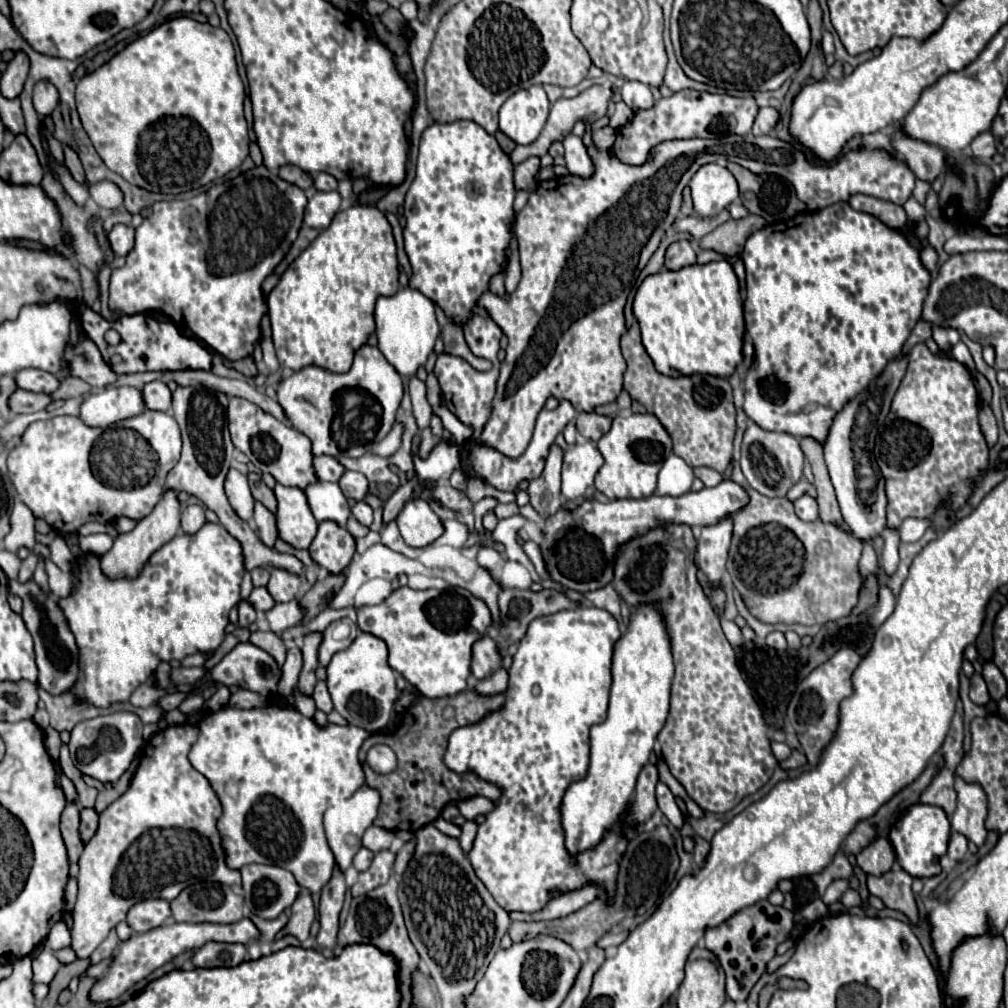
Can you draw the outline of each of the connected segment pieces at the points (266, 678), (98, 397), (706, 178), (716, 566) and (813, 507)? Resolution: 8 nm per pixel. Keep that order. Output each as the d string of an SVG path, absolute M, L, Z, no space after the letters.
M239 643L213 669L211 679L221 685L237 685L263 697L277 695L281 669L275 659L253 643Z
M123 385L123 387L105 387L101 393L91 393L81 405L81 419L91 427L107 427L117 421L135 417L143 413L145 399L141 389Z
M717 163L703 165L689 183L695 213L699 217L713 217L729 203L739 199L739 185L727 167Z
M723 517L719 523L701 529L701 535L697 539L699 541L697 561L709 581L721 581L723 577L727 551L731 545L731 535L733 535L731 517Z
M801 495L799 499L793 501L795 505L795 513L799 519L803 521L815 521L819 517L819 511L817 511L817 501L811 497L811 495Z

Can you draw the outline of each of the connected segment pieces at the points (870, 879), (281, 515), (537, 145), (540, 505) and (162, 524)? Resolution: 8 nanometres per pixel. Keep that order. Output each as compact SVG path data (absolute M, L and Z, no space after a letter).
M893 863L893 867L881 877L867 875L867 887L871 895L877 895L885 907L901 911L911 925L919 925L919 907L911 891L911 881L913 877L905 873L899 863Z
M275 485L277 497L277 529L279 537L297 549L307 549L317 533L317 519L313 517L307 495L299 487Z
M593 85L593 87L585 89L583 93L579 93L577 97L571 97L571 99L557 99L557 101L551 105L549 119L547 119L547 123L545 123L545 127L543 127L543 131L541 131L539 139L537 139L537 141L533 141L531 145L517 145L517 147L513 149L513 153L509 155L509 157L511 157L511 161L517 165L517 163L525 161L525 159L527 159L527 157L531 157L531 155L543 157L543 155L547 153L547 149L549 149L549 145L551 145L553 141L563 141L563 139L571 133L571 129L573 129L575 121L593 123L593 121L601 119L601 117L607 113L607 101L611 101L611 97L613 97L613 89L611 89L611 87Z
M553 445L541 477L529 483L527 493L531 497L531 507L541 517L551 517L561 509L561 461L563 451L557 445Z
M167 489L161 497L161 501L155 505L155 509L137 523L137 527L129 533L123 533L115 539L111 551L107 551L105 555L101 555L101 569L103 573L107 573L107 577L135 577L141 567L145 565L145 561L153 555L153 551L157 551L161 545L165 545L167 541L171 541L177 533L179 533L179 517L181 517L181 501L179 501L179 493L175 489Z

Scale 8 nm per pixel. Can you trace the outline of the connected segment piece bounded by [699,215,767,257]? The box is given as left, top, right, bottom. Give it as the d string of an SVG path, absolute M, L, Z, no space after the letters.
M747 215L745 219L729 219L727 223L719 225L715 231L711 231L709 235L705 235L699 245L703 249L715 249L723 255L735 257L743 251L743 245L747 241L747 237L759 229L763 229L767 225L767 221L763 221L763 217L759 215Z

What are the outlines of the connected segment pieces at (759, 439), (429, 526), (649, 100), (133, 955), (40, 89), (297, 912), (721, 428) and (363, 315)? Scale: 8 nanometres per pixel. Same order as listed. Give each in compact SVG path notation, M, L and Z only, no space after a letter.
M755 423L745 431L739 463L747 483L765 497L785 497L787 491L803 477L803 451L799 447L799 439L789 433L765 431Z
M423 499L407 501L397 515L397 525L409 547L427 547L445 531L443 521Z
M625 81L621 87L621 97L633 111L651 109L651 105L655 103L649 85L643 85L639 81Z
M241 919L237 923L227 923L227 925L217 925L217 923L167 923L157 929L151 929L141 935L133 935L129 941L123 941L119 945L117 955L113 957L113 965L109 973L95 983L91 989L91 999L93 1001L109 1001L117 999L121 993L125 993L131 985L147 977L151 971L157 967L169 963L173 957L179 953L185 953L189 949L197 949L205 945L207 941L223 941L223 943L251 943L261 937L261 931L255 927L251 919Z
M39 81L39 83L35 85L35 89L33 89L33 107L35 107L35 111L37 111L39 115L43 115L43 117L49 115L49 113L55 109L57 101L59 101L57 89L55 89L51 83Z
M299 895L297 901L291 907L289 923L275 935L275 939L281 939L285 935L293 935L299 941L305 941L309 937L309 927L315 919L315 907L311 901L311 895Z
M637 325L623 333L621 351L627 361L625 391L631 395L631 399L639 401L649 413L663 421L665 429L675 441L673 453L679 455L689 467L711 467L723 473L731 463L735 437L735 405L729 381L715 375L667 377L659 373L641 345Z
M355 205L355 207L349 207L345 211L339 211L335 215L335 219L331 221L331 225L327 229L323 229L319 233L319 237L285 269L285 273L281 275L281 281L275 285L275 289L269 293L267 297L267 305L269 305L269 319L271 319L271 329L273 329L273 343L275 343L275 351L277 351L277 359L279 363L285 367L285 369L291 369L291 371L299 371L307 365L319 365L327 371L333 371L333 373L347 373L351 369L351 363L353 363L353 355L355 351L367 343L367 337L375 331L375 321L373 321L373 307L375 307L375 301L377 297L381 295L393 295L397 289L399 289L399 261L397 261L397 245L395 245L395 237L393 237L393 231L391 231L391 225L389 221L385 219L385 215L377 209L377 207L371 207L371 205Z

